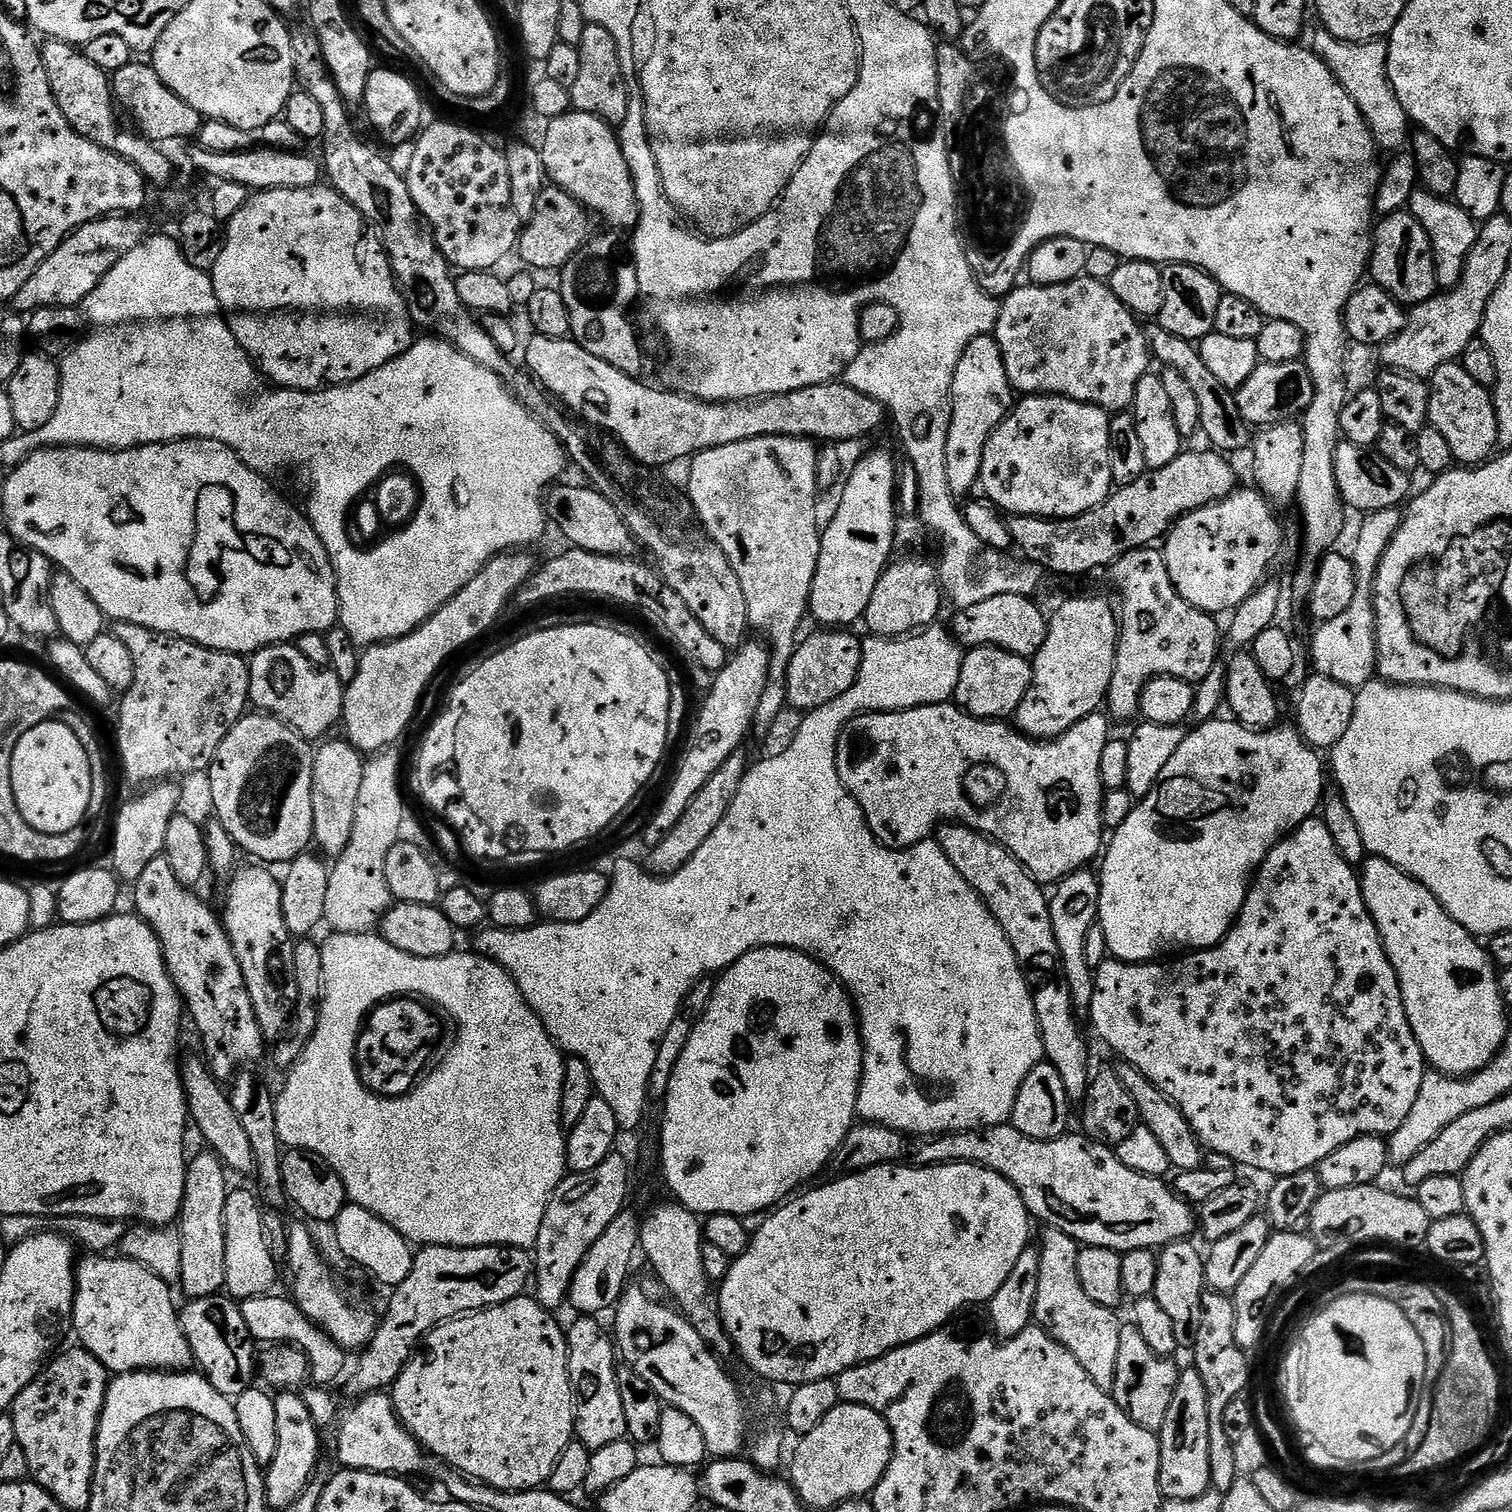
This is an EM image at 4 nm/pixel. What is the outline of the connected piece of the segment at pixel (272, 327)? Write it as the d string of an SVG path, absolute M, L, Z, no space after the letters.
M331 186L314 188L269 188L249 195L248 200L232 218L226 222L224 249L218 254L218 262L211 270L214 294L220 303L220 310L227 320L234 338L246 350L249 360L256 365L259 375L269 376L273 385L291 388L298 392L314 392L325 386L349 384L362 378L378 366L386 366L401 356L414 343L414 325L408 316L408 302L396 285L396 276L384 252L384 242L366 223L364 216L344 196Z

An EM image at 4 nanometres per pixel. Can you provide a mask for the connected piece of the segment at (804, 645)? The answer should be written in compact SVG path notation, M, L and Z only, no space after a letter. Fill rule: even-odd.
M816 630L813 636L808 636L799 641L796 651L792 653L790 662L788 663L788 704L796 707L800 714L807 714L814 711L818 706L826 706L830 702L834 702L834 698L838 698L842 694L846 694L846 690L850 690L850 686L854 686L854 682L858 679L858 670L862 666L862 658L864 657L864 646L861 637L856 637L852 630Z

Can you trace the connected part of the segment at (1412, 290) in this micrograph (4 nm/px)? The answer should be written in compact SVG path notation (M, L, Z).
M1411 211L1395 212L1375 225L1370 276L1382 290L1405 306L1425 304L1437 295L1436 259L1432 253L1432 243Z

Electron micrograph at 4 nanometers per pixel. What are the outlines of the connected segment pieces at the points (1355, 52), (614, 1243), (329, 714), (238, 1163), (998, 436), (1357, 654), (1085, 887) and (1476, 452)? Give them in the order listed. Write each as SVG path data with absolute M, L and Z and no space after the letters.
M1323 26L1309 27L1306 32L1307 47L1338 78L1342 90L1354 98L1354 106L1368 123L1370 134L1374 138L1377 149L1388 151L1388 154L1409 143L1410 121L1406 110L1402 110L1402 102L1398 102L1398 94L1394 94L1394 86L1388 77L1388 45L1383 39L1368 40L1365 44L1346 42L1342 38L1334 38L1330 30Z
M625 1210L618 1218L614 1218L614 1222L610 1222L606 1234L602 1234L602 1238L598 1238L598 1242L590 1246L590 1254L586 1254L582 1266L574 1274L567 1303L573 1304L577 1308L575 1310L577 1313L601 1314L600 1312L606 1311L607 1308L608 1311L615 1309L619 1304L624 1289L629 1283L628 1271L632 1268L632 1259L638 1256L638 1240L634 1235L634 1220L632 1224L630 1212Z
M292 642L269 644L251 657L249 701L261 713L276 716L309 742L319 736L327 737L332 727L341 723L344 715L346 685L337 678L331 667L316 667L304 657Z
M199 1055L192 1056L180 1065L180 1077L184 1083L184 1093L188 1099L188 1114L191 1123L200 1131L207 1147L220 1159L225 1168L236 1172L251 1173L256 1167L256 1155L250 1148L250 1138L242 1127L238 1114L234 1114L231 1095L222 1089L221 1081L212 1075L207 1063Z
M1024 396L990 434L982 454L979 487L997 508L1012 516L1046 516L1065 520L1093 512L1114 491L1110 474L1110 416L1093 404L1074 402L1065 396Z
M1399 507L1382 509L1377 512L1369 512L1363 517L1360 524L1360 533L1356 536L1356 545L1350 551L1352 569L1356 575L1356 589L1354 590L1354 602L1346 606L1346 611L1338 614L1338 618L1330 618L1319 625L1320 628L1312 636L1312 664L1315 675L1334 678L1334 682L1342 682L1342 686L1353 690L1360 689L1363 684L1368 684L1377 675L1376 671L1376 611L1372 601L1372 593L1376 586L1376 571L1380 568L1382 558L1394 538L1394 534L1400 529L1402 512Z
M1081 870L1071 872L1065 880L1055 885L1050 896L1050 922L1054 922L1054 938L1058 938L1058 950L1062 950L1062 968L1066 974L1066 982L1070 986L1072 1005L1076 1007L1077 1017L1084 1018L1092 1011L1094 998L1094 970L1086 962L1086 934L1090 934L1090 926L1098 923L1100 914L1100 877L1095 871Z
M1458 362L1438 366L1438 370L1434 370L1428 380L1428 389L1428 423L1431 428L1438 430L1438 434L1445 436L1453 461L1460 466L1479 466L1491 461L1500 444L1493 393L1478 386L1478 382L1474 382L1474 378L1470 378L1470 374L1466 374Z

